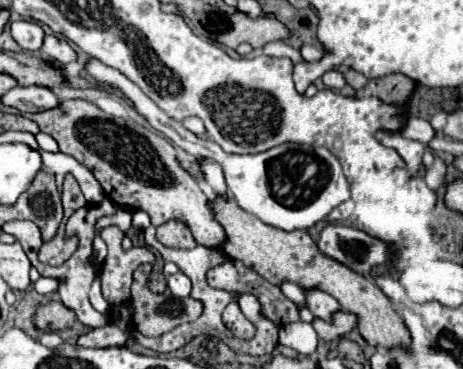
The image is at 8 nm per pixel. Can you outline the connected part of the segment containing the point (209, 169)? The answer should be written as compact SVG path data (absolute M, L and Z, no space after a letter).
M204 160L204 164L202 164L202 172L204 172L204 180L212 186L212 190L214 190L216 194L222 194L222 196L228 194L220 164L216 164L214 160Z

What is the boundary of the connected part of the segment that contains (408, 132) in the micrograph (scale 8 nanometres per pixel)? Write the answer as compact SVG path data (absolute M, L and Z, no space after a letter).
M408 118L408 124L404 124L404 132L400 132L408 140L416 140L422 144L428 144L434 138L432 126L422 118Z

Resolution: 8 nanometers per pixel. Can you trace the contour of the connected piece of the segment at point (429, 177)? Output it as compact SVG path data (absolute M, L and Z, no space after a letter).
M436 158L434 166L432 166L432 168L428 170L428 174L426 174L426 184L428 184L430 188L438 188L438 186L444 184L444 176L446 176L446 164L444 164L440 158Z

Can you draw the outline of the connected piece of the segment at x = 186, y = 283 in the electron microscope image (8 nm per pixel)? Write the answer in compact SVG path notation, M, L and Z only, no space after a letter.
M178 272L178 274L174 274L174 276L168 278L168 288L170 288L170 292L172 292L174 296L178 296L178 298L186 298L186 296L190 296L192 284L190 284L190 280L188 280L186 274Z

